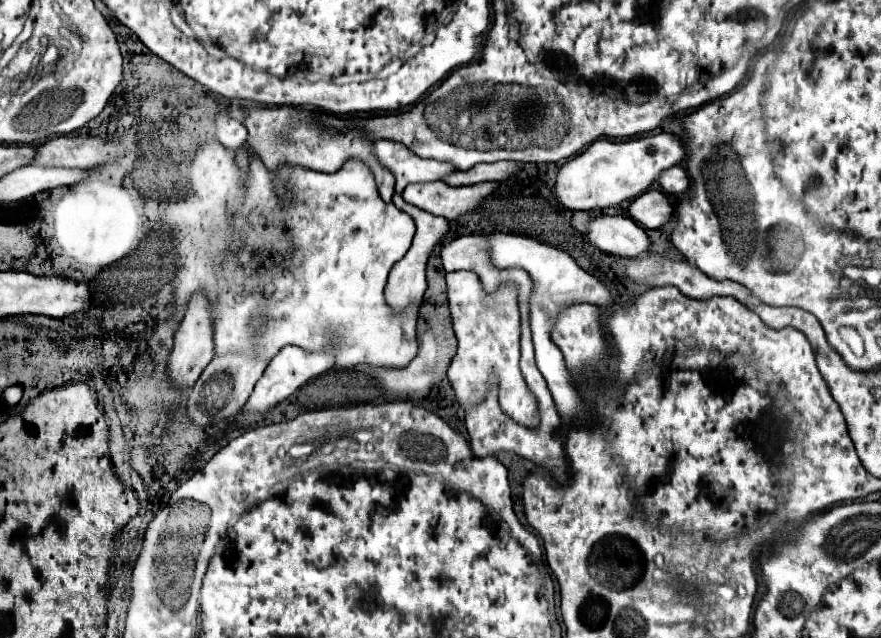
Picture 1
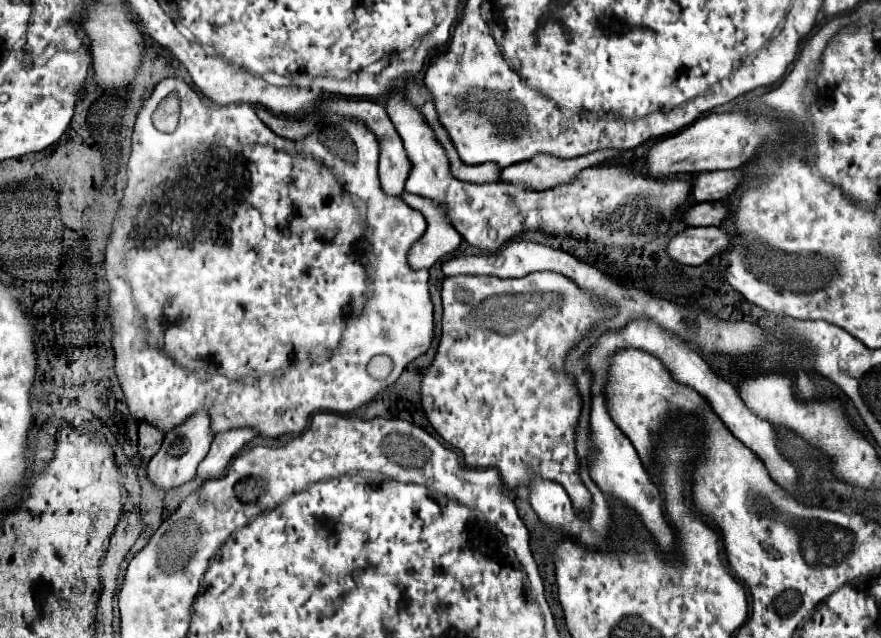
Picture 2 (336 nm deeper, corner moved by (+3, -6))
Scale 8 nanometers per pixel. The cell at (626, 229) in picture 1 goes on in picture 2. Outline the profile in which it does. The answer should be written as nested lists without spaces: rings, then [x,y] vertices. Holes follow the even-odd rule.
[[[686,228],[668,244],[672,260],[688,266],[700,266],[728,250],[728,234],[722,228]]]

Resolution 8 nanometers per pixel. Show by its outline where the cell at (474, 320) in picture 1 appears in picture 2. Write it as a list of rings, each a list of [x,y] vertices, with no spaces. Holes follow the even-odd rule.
[[[532,272],[532,274],[516,278],[516,280],[512,280],[512,278],[500,280],[496,276],[452,276],[442,282],[442,306],[444,306],[444,318],[442,318],[440,346],[438,346],[438,352],[434,356],[432,366],[428,366],[422,372],[422,388],[420,388],[422,408],[424,408],[424,414],[426,414],[428,422],[432,424],[432,428],[444,438],[444,442],[448,442],[452,448],[456,448],[458,452],[464,454],[464,464],[468,468],[496,468],[496,470],[500,470],[502,484],[508,492],[514,492],[520,486],[528,488],[530,486],[530,470],[532,470],[536,476],[540,476],[544,480],[554,480],[554,482],[562,484],[572,500],[574,510],[580,516],[588,516],[590,492],[584,486],[584,482],[580,480],[580,460],[576,456],[576,426],[578,426],[578,418],[580,418],[580,410],[582,410],[582,396],[578,392],[576,380],[570,374],[566,374],[564,360],[566,360],[566,354],[574,348],[574,344],[578,344],[592,330],[594,324],[610,320],[616,314],[616,306],[614,304],[598,304],[590,292],[582,290],[576,282],[572,282],[570,278],[564,278],[562,274],[556,274],[556,272]],[[486,298],[494,298],[494,310],[492,310],[492,306],[486,306]],[[496,308],[500,308],[500,310],[496,310]],[[504,324],[508,324],[508,330],[502,332]],[[558,378],[560,378],[560,386],[558,386]]]

